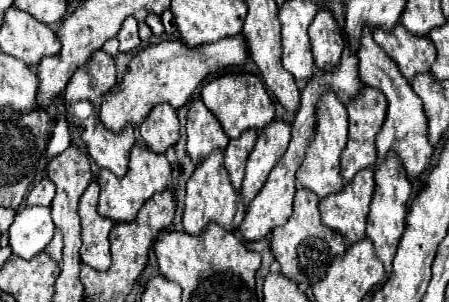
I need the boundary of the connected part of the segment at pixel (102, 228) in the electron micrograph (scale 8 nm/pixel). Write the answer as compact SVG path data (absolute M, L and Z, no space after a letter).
M92 181L80 199L80 219L82 219L82 263L92 269L106 271L110 267L110 229L114 227L112 219L102 217L96 211L98 201L98 181Z

